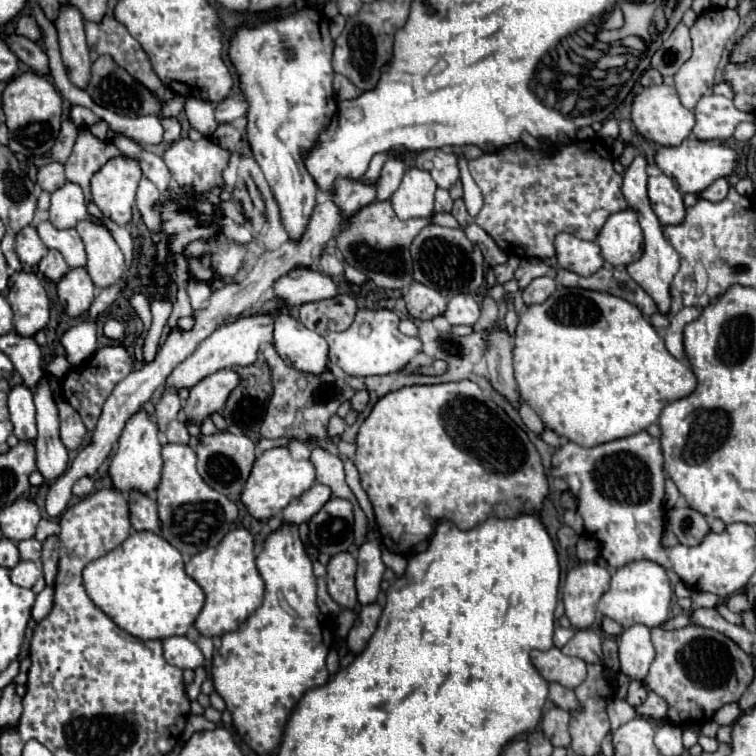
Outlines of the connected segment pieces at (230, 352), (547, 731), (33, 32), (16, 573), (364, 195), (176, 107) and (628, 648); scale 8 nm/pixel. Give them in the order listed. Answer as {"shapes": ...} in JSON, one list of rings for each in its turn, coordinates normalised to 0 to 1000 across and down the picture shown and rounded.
{"shapes":[[[[357,414],[317,419],[310,427],[299,427],[294,433],[288,433],[278,446],[272,446],[262,456],[262,462],[228,491],[228,496],[220,501],[220,507],[230,515],[238,515],[238,512],[251,515],[262,504],[267,504],[270,499],[286,493],[291,488],[333,483],[339,478],[339,467],[341,467],[344,456],[347,454],[360,454],[360,438],[362,438],[362,417],[357,417]]],[[[730,935],[717,948],[717,967],[730,980],[733,988],[751,988],[754,985],[754,970],[751,970],[751,940],[741,935]]],[[[32,20],[32,22],[26,22],[26,25],[24,25],[21,44],[24,44],[24,46],[29,46],[29,49],[37,49],[40,54],[48,54],[48,57],[56,52],[56,41],[53,41],[53,36],[50,36],[48,25],[45,25],[45,22],[40,22],[40,20]]],[[[26,742],[19,753],[13,753],[13,766],[16,766],[21,774],[37,776],[37,779],[50,769],[53,761],[56,761],[56,753],[53,753],[53,747],[45,745],[45,742]]],[[[447,234],[442,239],[442,255],[439,255],[439,266],[452,276],[455,290],[463,287],[468,279],[479,276],[481,271],[492,269],[497,263],[497,245],[487,245],[481,242],[481,237],[458,237],[458,234]]],[[[230,126],[228,131],[222,131],[217,139],[214,139],[214,147],[212,152],[214,155],[235,155],[235,149],[243,144],[243,128],[241,126]]],[[[836,827],[823,835],[817,845],[820,856],[820,888],[828,890],[833,898],[849,901],[857,890],[860,877],[868,869],[862,845],[860,845],[860,829],[854,827]]]]}

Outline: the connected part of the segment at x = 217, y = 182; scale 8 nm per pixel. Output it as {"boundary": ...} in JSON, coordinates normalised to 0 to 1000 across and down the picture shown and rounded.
{"boundary":[[[249,181],[235,184],[225,192],[225,197],[217,202],[217,216],[228,229],[228,237],[251,258],[270,258],[275,250],[283,247],[296,247],[296,237],[294,237],[294,226],[302,221],[304,213],[304,200],[294,197],[291,192],[286,192],[286,187],[280,184],[262,184],[254,187]]]}

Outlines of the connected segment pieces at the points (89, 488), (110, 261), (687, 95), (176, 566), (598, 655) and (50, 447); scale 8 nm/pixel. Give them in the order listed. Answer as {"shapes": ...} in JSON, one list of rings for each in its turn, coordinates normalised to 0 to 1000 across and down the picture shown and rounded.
{"shapes":[[[[108,631],[106,636],[101,636],[101,642],[98,642],[95,649],[103,657],[114,657],[114,655],[119,655],[124,649],[124,636],[119,631]]],[[[111,290],[101,298],[101,306],[106,308],[116,348],[114,358],[127,380],[146,380],[151,377],[161,361],[164,361],[164,337],[159,327],[153,324],[151,313],[140,300],[124,298],[119,290]]],[[[937,12],[913,36],[915,57],[918,57],[918,70],[899,89],[899,94],[892,99],[894,120],[899,126],[899,136],[907,144],[918,144],[918,139],[923,136],[923,131],[929,126],[939,123],[939,118],[944,112],[944,99],[947,99],[947,91],[950,91],[950,83],[955,78],[955,70],[958,70],[963,54],[971,49],[971,44],[976,38],[976,30],[979,30],[979,25],[976,25],[976,17],[971,12]]],[[[175,702],[153,726],[119,742],[111,750],[111,776],[127,803],[188,848],[246,840],[270,800],[270,782],[246,761],[238,729],[196,702]]],[[[767,832],[759,843],[743,856],[749,866],[767,869],[775,877],[794,877],[796,874],[796,848],[783,832]]],[[[53,504],[45,520],[48,533],[48,620],[56,626],[61,639],[71,639],[90,620],[90,597],[77,575],[77,541],[69,528],[66,507]]]]}

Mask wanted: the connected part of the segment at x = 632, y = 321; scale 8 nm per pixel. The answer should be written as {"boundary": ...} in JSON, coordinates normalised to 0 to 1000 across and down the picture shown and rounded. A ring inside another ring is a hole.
{"boundary":[[[738,380],[720,401],[701,403],[688,414],[677,464],[688,525],[712,546],[725,567],[767,591],[786,591],[852,570],[870,557],[881,533],[915,520],[921,512],[915,488],[884,467],[878,448],[841,403],[804,388],[754,388],[751,396],[762,393],[762,403],[772,403],[772,409],[780,411],[772,414],[772,419],[759,419],[765,417],[754,414],[759,406],[743,406],[741,382],[751,380]],[[767,393],[780,393],[780,401],[765,401]]]}

